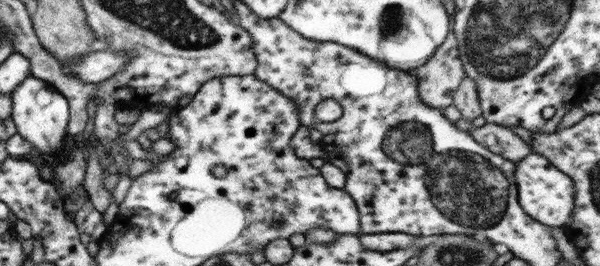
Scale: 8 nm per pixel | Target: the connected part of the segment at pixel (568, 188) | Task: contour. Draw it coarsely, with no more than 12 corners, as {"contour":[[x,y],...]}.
{"contour":[[531,152],[516,162],[518,202],[546,226],[573,220],[569,175]]}

